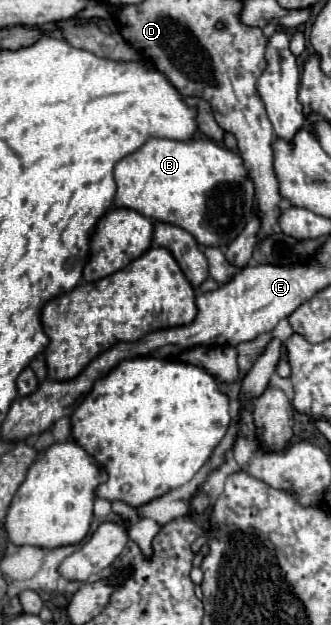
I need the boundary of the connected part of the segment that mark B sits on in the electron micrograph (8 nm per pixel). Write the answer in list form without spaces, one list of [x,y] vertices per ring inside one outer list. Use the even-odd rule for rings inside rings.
[[[150,138],[142,148],[124,156],[114,168],[116,180],[116,198],[114,206],[132,208],[152,220],[168,222],[190,232],[198,244],[202,246],[228,246],[246,226],[246,220],[252,216],[254,206],[254,186],[248,178],[248,172],[242,164],[240,154],[218,146],[212,140],[166,140],[166,138]]]

